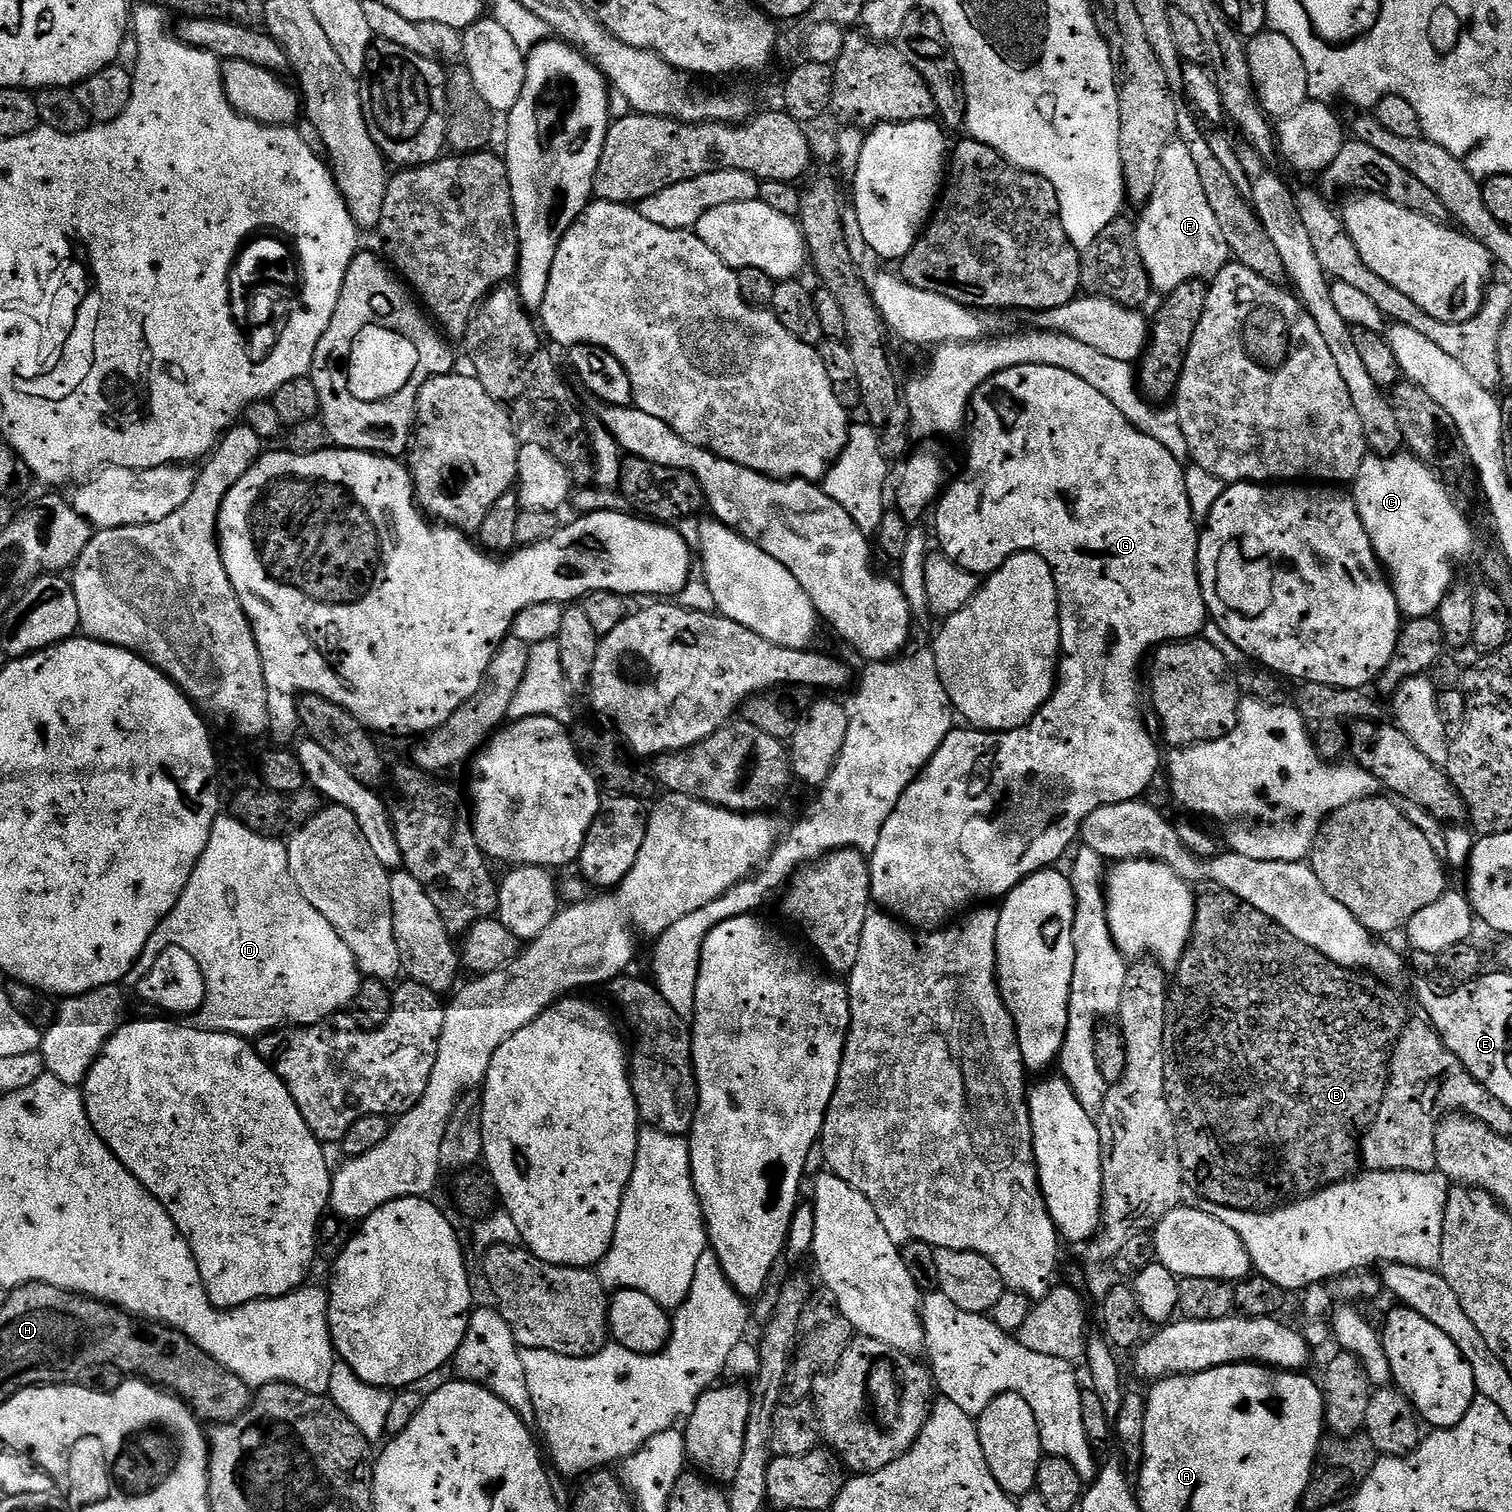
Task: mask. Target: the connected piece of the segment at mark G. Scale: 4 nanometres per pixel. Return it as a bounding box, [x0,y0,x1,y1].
[870,366,1210,930]

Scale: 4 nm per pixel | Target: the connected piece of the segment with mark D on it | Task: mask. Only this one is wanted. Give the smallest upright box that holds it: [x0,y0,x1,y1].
[128,814,362,1038]

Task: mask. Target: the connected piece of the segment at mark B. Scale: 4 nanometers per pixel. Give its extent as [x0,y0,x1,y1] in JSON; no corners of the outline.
[1164,886,1410,1212]

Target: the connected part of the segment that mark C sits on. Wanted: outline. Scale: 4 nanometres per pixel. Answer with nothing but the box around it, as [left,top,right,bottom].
[1354,454,1472,620]

